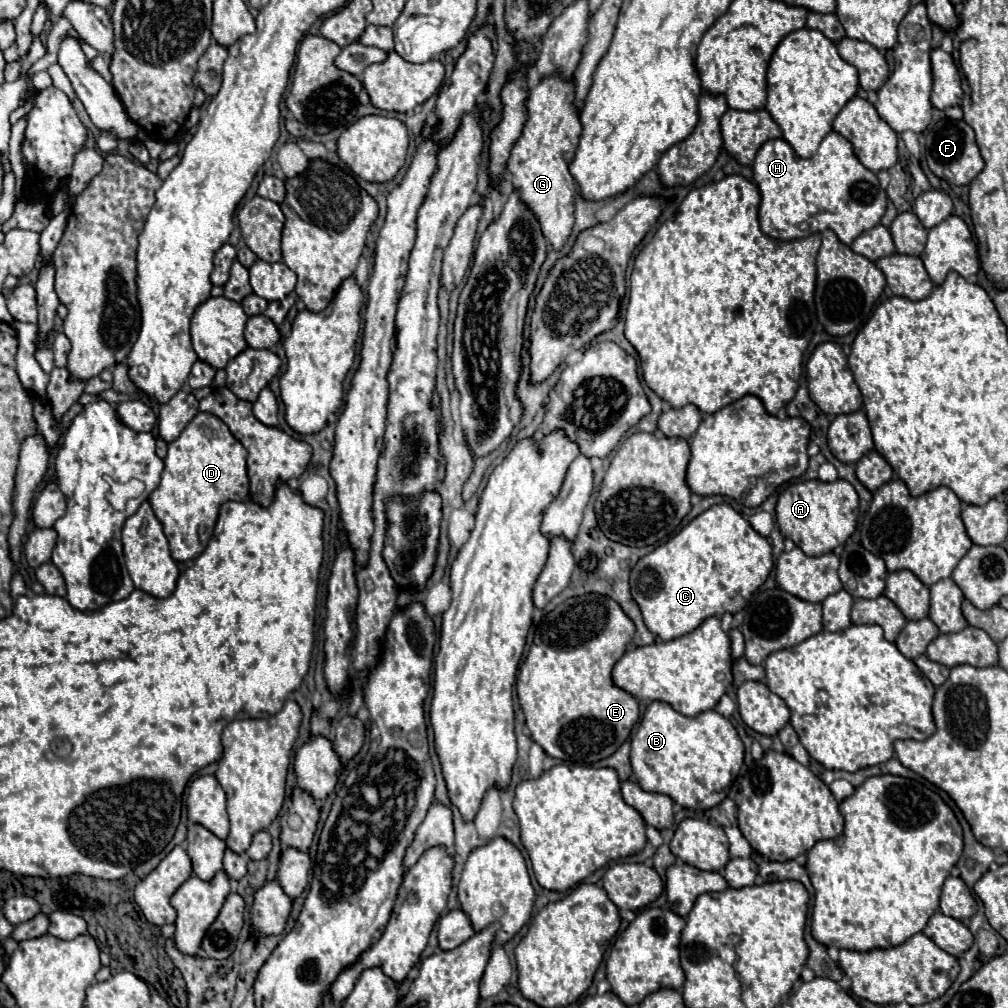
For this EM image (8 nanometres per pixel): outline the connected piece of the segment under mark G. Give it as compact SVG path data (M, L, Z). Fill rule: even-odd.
M544 78L530 90L528 96L528 120L522 136L512 148L508 170L512 174L514 190L520 194L520 202L532 210L540 222L540 230L552 250L562 250L572 226L574 226L574 198L578 194L576 180L570 174L570 162L574 158L578 138L582 132L580 116L572 104L572 82L560 78Z

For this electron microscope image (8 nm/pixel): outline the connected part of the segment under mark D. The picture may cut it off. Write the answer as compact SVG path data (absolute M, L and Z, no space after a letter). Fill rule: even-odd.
M198 412L182 434L168 444L160 486L150 494L150 506L164 526L172 558L194 560L212 538L218 510L224 502L248 500L248 472L244 446L230 434L228 426L214 414Z

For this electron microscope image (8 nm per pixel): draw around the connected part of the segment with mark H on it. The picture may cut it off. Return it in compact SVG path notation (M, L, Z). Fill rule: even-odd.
M830 132L812 158L800 158L792 146L778 138L768 140L756 154L754 180L760 190L760 228L774 240L800 240L810 234L832 230L846 246L856 236L880 224L888 196L880 188L874 172L866 170L854 156L852 144Z

